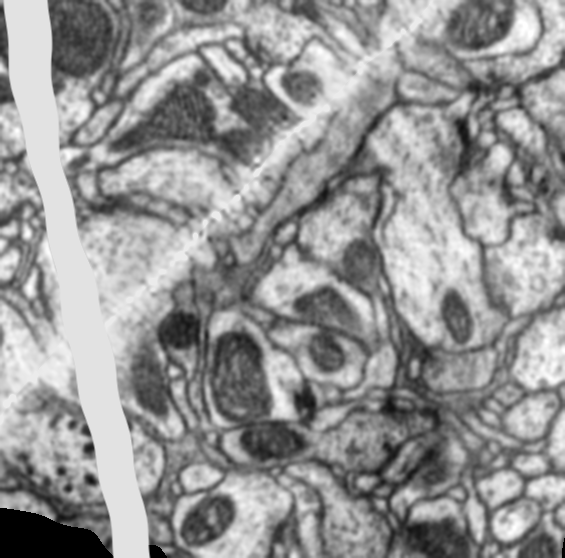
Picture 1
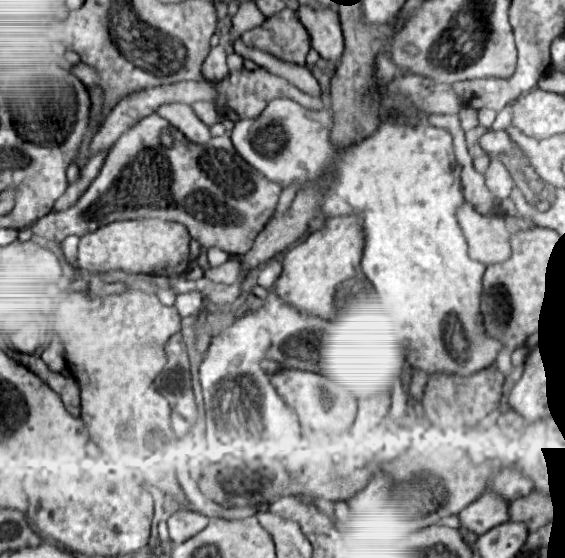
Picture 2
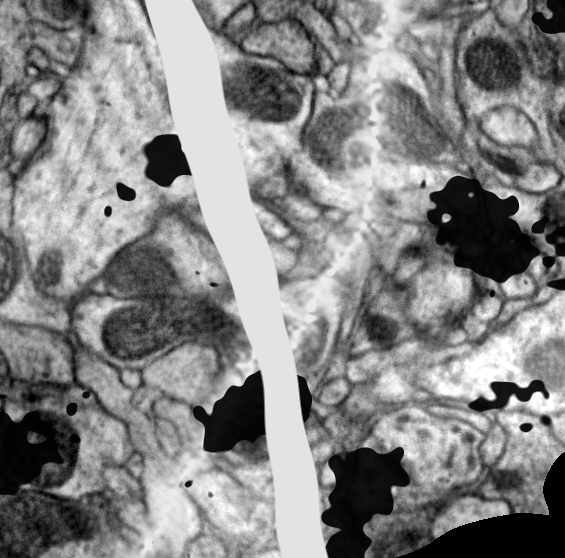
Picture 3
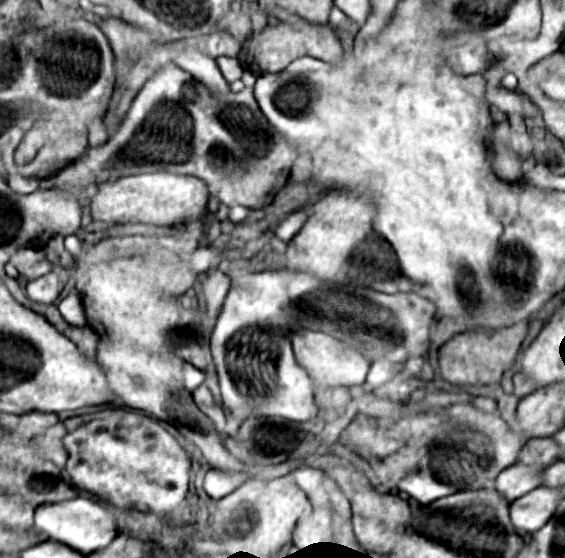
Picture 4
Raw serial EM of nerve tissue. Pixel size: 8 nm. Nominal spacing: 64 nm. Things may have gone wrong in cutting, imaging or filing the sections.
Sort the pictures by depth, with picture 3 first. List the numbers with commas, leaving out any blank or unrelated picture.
3, 4, 2, 1

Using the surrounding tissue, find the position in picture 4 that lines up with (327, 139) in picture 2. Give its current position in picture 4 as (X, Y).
(349, 97)

